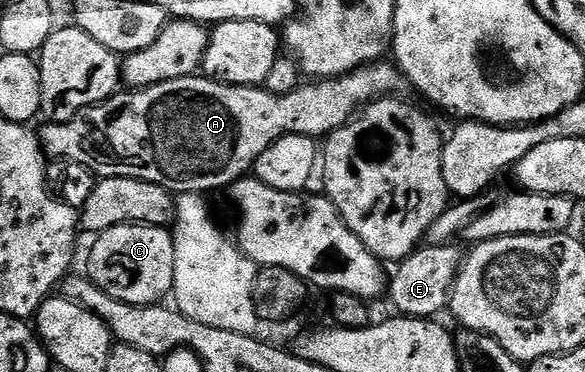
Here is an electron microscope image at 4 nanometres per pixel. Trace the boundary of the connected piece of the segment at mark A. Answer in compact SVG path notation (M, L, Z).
M388 60L359 66L341 78L309 81L289 94L271 94L258 86L231 86L203 76L175 78L141 90L117 92L96 106L79 110L70 120L44 124L38 130L40 147L49 159L74 160L74 164L82 164L97 179L146 180L172 191L176 196L186 193L204 196L208 194L207 190L231 187L233 182L245 177L255 167L258 156L262 156L262 152L266 152L266 148L282 136L297 134L323 139L331 130L348 122L361 106L385 94L395 95L403 86L406 86L406 79L399 66Z

